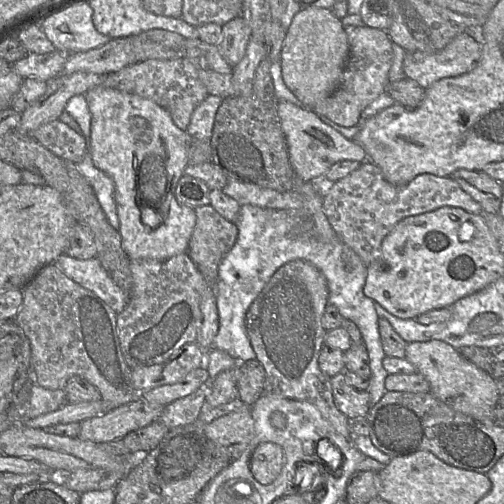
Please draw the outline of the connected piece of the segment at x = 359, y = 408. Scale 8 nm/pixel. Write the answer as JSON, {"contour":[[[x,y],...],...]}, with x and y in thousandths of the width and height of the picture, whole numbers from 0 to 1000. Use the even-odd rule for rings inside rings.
{"contour":[[[683,738],[655,752],[663,800],[692,833],[726,827],[734,812],[730,776],[708,774],[688,762]]]}

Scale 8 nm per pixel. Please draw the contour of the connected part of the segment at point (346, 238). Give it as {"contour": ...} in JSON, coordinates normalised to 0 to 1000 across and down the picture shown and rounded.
{"contour":[[[716,321],[710,335],[683,353],[645,367],[641,415],[673,474],[718,514],[726,530],[754,510],[762,472],[802,433],[891,409],[954,425],[956,409],[893,351],[833,345],[800,369],[768,361],[750,329]]]}

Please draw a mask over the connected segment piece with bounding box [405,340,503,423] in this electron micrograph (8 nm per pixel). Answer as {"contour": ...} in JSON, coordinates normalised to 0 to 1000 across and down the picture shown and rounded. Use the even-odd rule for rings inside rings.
{"contour":[[[875,675],[817,679],[808,683],[804,712],[851,758],[853,780],[903,815],[956,839],[998,839],[982,827],[982,806],[992,788],[984,754],[923,712],[901,688]]]}

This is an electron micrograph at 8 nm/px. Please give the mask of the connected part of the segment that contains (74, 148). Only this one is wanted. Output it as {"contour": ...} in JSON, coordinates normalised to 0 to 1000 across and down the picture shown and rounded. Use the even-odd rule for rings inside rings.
{"contour":[[[117,236],[95,242],[67,258],[62,272],[105,306],[147,325],[159,321],[175,302],[175,282]]]}

